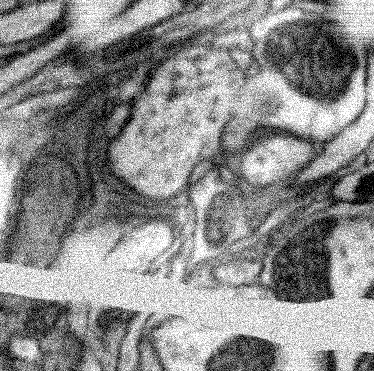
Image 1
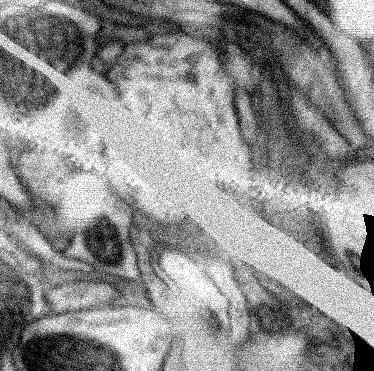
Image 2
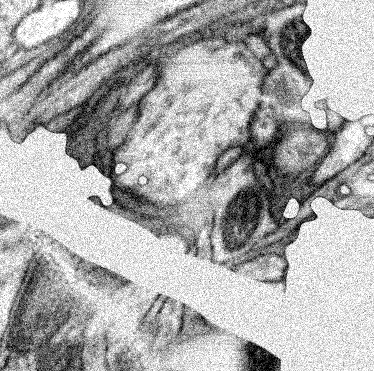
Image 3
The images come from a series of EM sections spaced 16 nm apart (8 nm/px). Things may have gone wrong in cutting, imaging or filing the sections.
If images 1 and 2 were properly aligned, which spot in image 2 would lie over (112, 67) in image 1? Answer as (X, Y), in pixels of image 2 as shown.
(262, 41)

